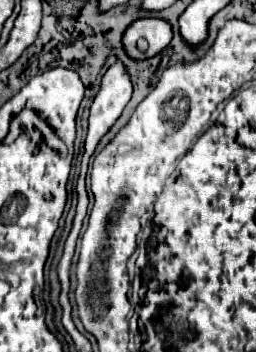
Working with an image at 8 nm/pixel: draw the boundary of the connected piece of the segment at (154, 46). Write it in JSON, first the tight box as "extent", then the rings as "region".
{"extent":[122,19,172,61],"region":[[[138,19],[134,21],[122,39],[124,51],[128,57],[142,61],[156,57],[160,51],[168,47],[172,39],[172,27],[164,19]]]}

